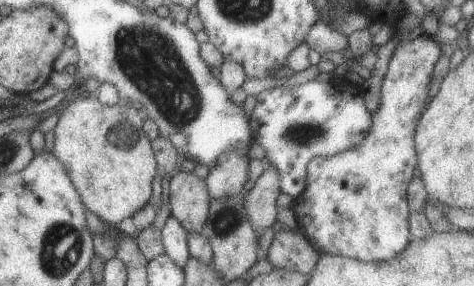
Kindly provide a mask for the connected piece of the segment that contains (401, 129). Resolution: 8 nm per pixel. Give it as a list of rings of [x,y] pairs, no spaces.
[[[406,31],[398,37],[395,53],[390,58],[382,82],[379,108],[371,113],[371,126],[361,144],[331,156],[313,157],[307,165],[305,190],[292,200],[298,228],[326,254],[363,262],[388,261],[402,253],[411,242],[407,189],[418,163],[414,136],[419,119],[431,99],[430,82],[442,50],[440,43],[429,35],[410,39],[408,33]]]

